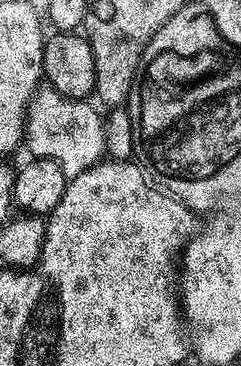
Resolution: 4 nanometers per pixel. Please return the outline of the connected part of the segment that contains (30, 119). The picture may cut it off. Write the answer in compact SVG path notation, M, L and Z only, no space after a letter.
M39 86L31 93L25 107L23 135L32 157L57 162L69 178L98 164L105 156L103 116L95 113L91 102L63 96L50 86Z

